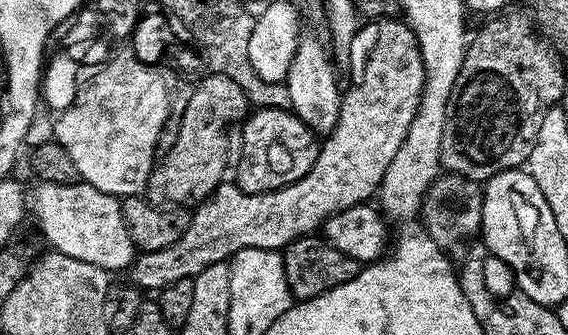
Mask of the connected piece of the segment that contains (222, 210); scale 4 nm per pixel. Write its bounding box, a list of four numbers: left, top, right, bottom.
[129,20,427,292]

